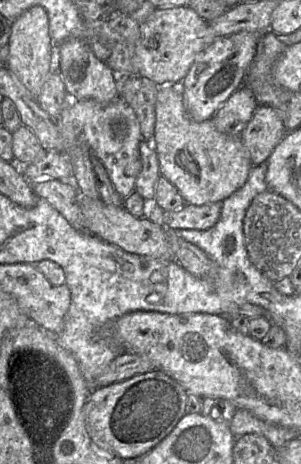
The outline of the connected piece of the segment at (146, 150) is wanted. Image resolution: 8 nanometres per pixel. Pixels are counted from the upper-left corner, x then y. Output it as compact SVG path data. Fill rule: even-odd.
M145 140L139 145L141 169L135 183L135 191L144 200L153 200L155 186L160 177L158 156L155 148Z

